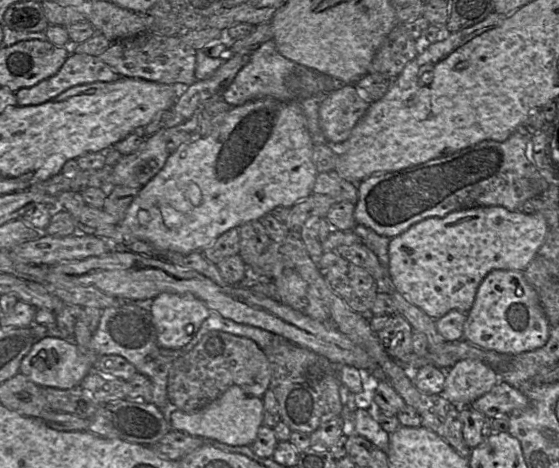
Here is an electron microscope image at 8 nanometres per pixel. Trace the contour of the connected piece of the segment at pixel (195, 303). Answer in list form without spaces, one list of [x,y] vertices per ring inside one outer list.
[[[161,293],[148,303],[148,310],[157,333],[158,345],[172,350],[188,344],[211,314],[207,306],[192,294]]]

